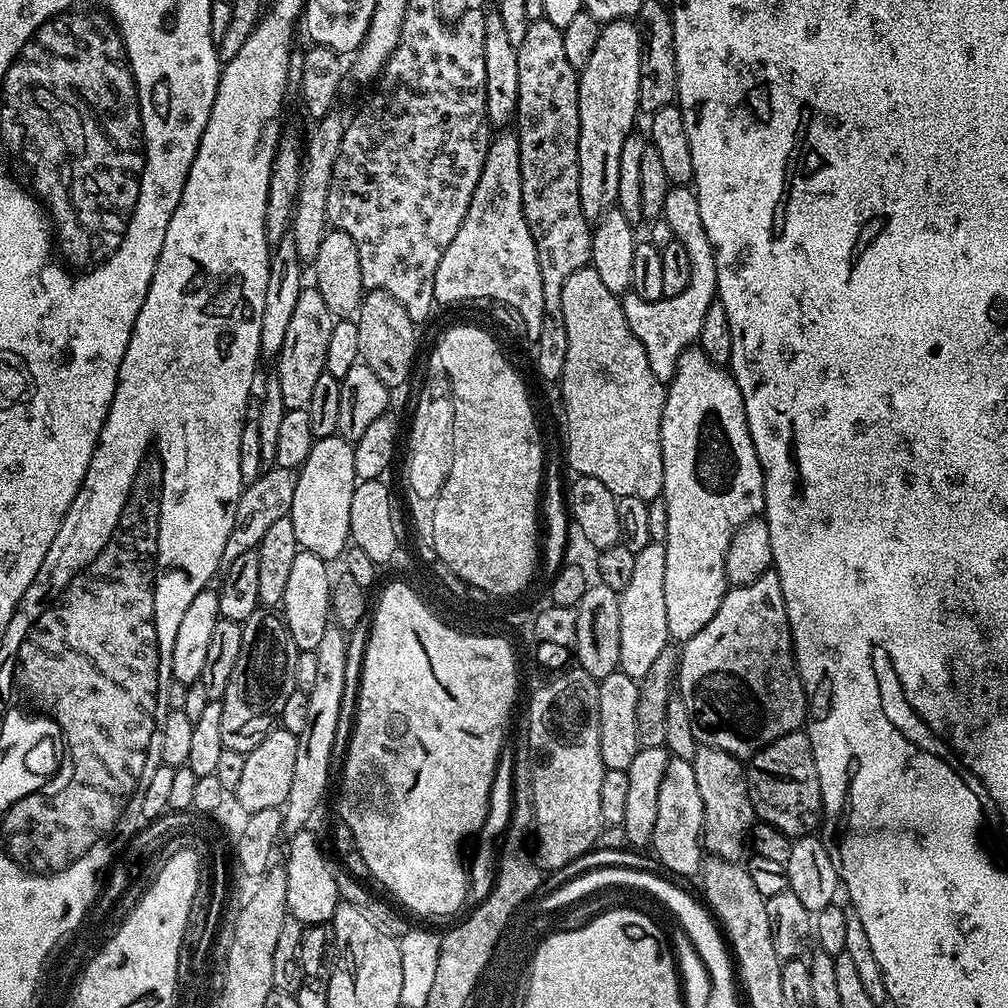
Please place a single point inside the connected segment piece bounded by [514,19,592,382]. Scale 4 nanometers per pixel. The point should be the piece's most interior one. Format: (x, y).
(547, 124)

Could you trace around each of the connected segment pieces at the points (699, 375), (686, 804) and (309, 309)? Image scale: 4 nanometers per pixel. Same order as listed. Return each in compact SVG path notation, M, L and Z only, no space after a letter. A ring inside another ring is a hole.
M698 346L687 348L678 358L678 366L672 381L664 393L664 417L662 418L662 499L666 506L666 538L662 541L666 550L666 574L664 575L664 593L666 594L666 626L673 641L683 642L694 638L714 614L718 614L720 600L729 587L724 576L727 547L732 535L748 520L759 517L764 510L764 471L758 462L754 442L750 438L748 419L744 409L744 399L740 388L732 377L731 371L723 364L710 362L704 351ZM706 410L716 410L720 422L726 426L726 438L730 440L732 454L720 454L724 466L718 468L700 468L696 474L696 438L698 424Z
M672 756L662 776L658 789L658 814L650 845L656 851L665 873L673 877L692 876L702 868L702 837L704 834L704 811L702 797L698 795L698 782L694 779L692 761Z
M314 286L301 287L298 302L294 306L294 314L290 318L290 327L286 329L286 342L282 342L282 350L274 362L278 366L274 375L278 378L278 386L282 389L282 402L285 409L308 407L314 386L319 376L324 373L326 350L329 349L330 330L333 323L333 314L330 310L326 310L326 302L322 302L322 294L318 294Z

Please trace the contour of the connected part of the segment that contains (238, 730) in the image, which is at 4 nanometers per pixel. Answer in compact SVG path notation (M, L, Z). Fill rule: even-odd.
M272 612L247 613L248 621L242 624L242 651L238 653L238 663L234 666L234 674L230 674L230 682L226 682L226 694L220 701L222 706L222 742L230 750L238 750L247 754L266 738L266 734L277 727L282 706L286 706L286 698L297 691L296 658L298 650L294 646L294 638L290 638L283 619Z

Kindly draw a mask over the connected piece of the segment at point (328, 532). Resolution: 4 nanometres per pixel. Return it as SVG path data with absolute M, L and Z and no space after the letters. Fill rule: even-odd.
M339 434L314 441L306 462L297 471L294 502L288 511L294 526L294 538L298 538L303 551L318 554L318 558L326 562L339 561L343 557L350 544L350 502L354 499L357 483L354 450L349 441Z

